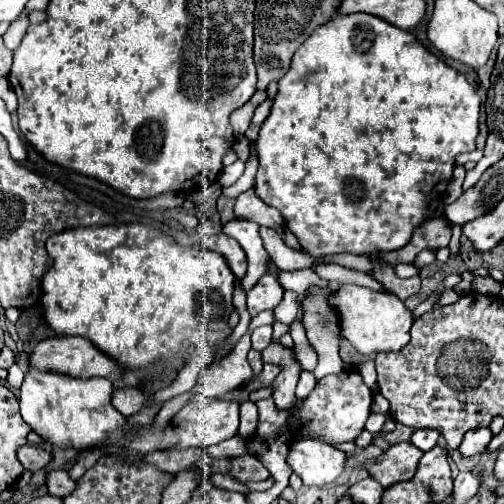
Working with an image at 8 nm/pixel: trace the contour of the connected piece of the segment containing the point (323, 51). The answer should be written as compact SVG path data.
M367 13L355 15L335 15L327 25L317 27L293 55L291 67L283 79L279 79L279 93L273 101L269 117L263 121L259 139L255 143L259 169L255 177L255 193L267 205L279 209L285 227L299 239L301 247L317 257L317 255L337 255L337 253L353 253L353 255L369 255L373 251L397 251L405 247L415 227L419 227L427 219L427 211L431 201L441 199L445 181L451 179L455 157L465 151L475 149L475 137L479 133L479 93L467 83L465 75L443 63L429 49L425 49L417 37L409 31L399 31L391 27L379 17Z

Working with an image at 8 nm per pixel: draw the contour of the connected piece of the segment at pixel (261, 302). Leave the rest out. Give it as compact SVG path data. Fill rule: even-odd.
M263 275L251 291L247 291L247 311L251 317L265 309L275 309L283 299L283 287L273 275Z

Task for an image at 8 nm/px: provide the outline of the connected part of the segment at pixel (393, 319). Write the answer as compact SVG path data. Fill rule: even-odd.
M341 285L339 289L335 289L331 293L331 299L329 299L331 307L335 305L337 311L339 311L339 329L341 329L341 335L351 341L351 345L363 353L363 355L375 355L379 351L399 351L403 345L409 343L409 329L411 329L411 323L413 323L413 317L411 317L411 311L403 305L403 301L391 293L377 293L377 291L371 291L367 287L359 287L359 285Z

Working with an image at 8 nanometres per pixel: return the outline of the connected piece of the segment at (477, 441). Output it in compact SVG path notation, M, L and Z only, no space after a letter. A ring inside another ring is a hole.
M473 429L473 431L467 431L461 447L459 447L459 453L463 457L473 457L477 453L483 453L487 449L491 441L491 431L489 429Z

